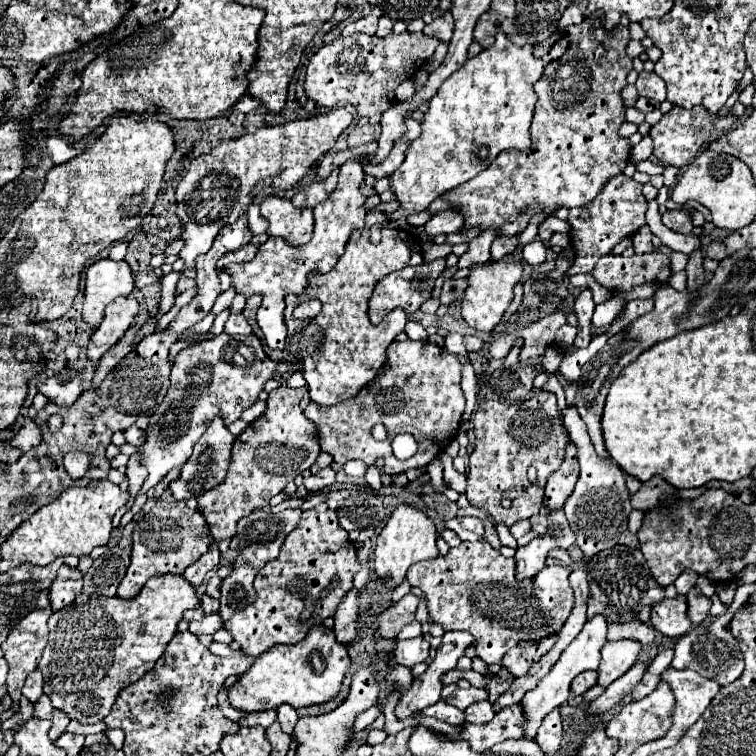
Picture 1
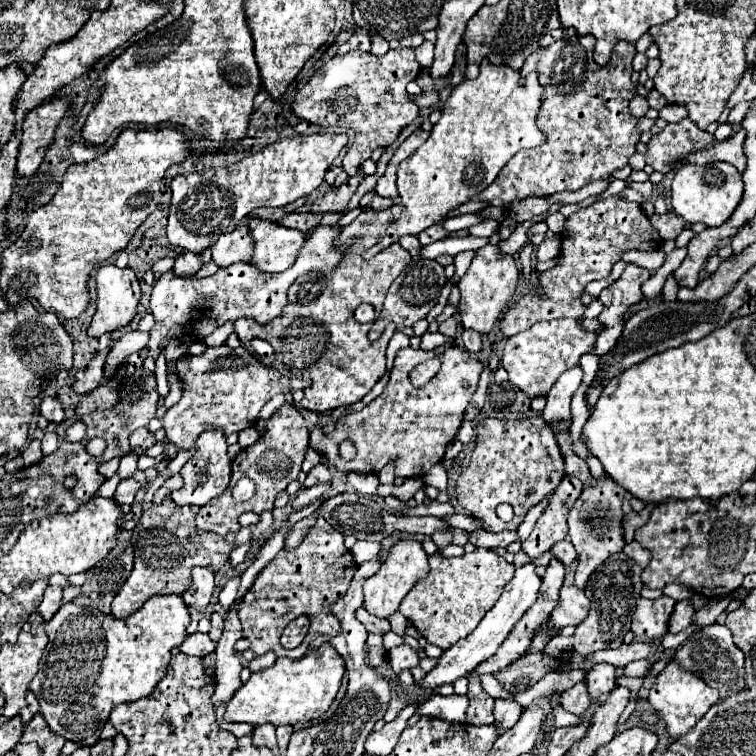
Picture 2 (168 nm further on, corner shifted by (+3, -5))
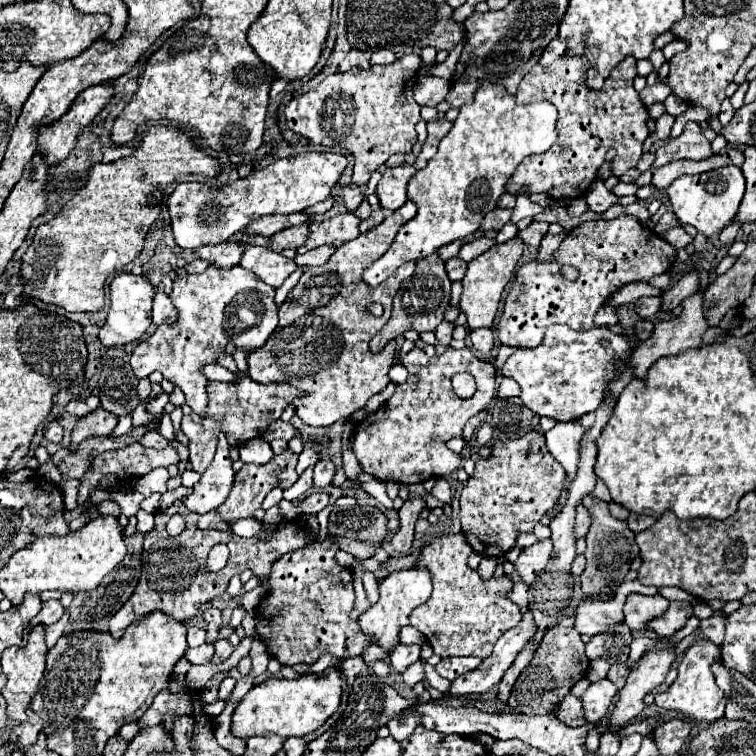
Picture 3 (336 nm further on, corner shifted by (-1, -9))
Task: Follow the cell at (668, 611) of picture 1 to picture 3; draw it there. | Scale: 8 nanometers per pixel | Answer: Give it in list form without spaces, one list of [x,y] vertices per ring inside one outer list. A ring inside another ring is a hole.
[[[629,594],[625,602],[625,624],[629,628],[641,628],[647,626],[649,620],[665,614],[667,600],[661,594],[655,596],[643,596],[643,594]]]

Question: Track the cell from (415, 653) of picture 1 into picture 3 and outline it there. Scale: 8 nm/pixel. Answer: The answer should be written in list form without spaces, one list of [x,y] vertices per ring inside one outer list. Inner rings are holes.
[[[399,644],[389,656],[389,662],[395,672],[405,672],[405,668],[409,668],[413,662],[419,660],[419,652],[421,652],[421,646],[417,644],[411,644],[411,646]]]

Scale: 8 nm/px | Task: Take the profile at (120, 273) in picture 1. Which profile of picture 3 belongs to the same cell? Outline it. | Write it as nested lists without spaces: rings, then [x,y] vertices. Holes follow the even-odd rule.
[[[117,274],[111,282],[111,310],[105,326],[99,332],[99,340],[103,346],[125,346],[135,340],[141,340],[151,326],[151,306],[155,298],[155,288],[145,276],[135,274]]]

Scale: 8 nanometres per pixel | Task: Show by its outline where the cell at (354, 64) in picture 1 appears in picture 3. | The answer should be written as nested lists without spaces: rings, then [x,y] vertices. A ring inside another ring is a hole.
[[[409,54],[387,66],[331,74],[317,88],[301,94],[297,104],[287,104],[287,126],[317,146],[325,140],[337,140],[337,146],[353,154],[351,184],[367,184],[371,174],[385,164],[391,154],[411,152],[417,140],[415,124],[421,116],[417,102],[413,102],[413,82],[419,66],[421,58],[417,54]]]

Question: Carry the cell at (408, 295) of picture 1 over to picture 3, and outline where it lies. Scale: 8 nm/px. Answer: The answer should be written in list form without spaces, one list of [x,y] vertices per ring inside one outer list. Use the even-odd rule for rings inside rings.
[[[431,254],[429,258],[423,258],[421,262],[417,262],[415,274],[401,284],[399,292],[393,298],[393,314],[389,322],[369,342],[371,352],[381,352],[389,340],[401,336],[407,330],[433,332],[443,322],[443,314],[449,306],[449,298],[451,298],[451,280],[445,272],[445,262],[437,254]]]

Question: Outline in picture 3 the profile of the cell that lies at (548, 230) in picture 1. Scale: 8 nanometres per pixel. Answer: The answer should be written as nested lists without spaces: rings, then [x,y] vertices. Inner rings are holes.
[[[533,222],[533,224],[529,224],[525,230],[519,230],[519,238],[521,238],[525,244],[529,244],[529,246],[539,248],[539,242],[541,242],[543,236],[547,234],[547,228],[549,228],[547,222]]]

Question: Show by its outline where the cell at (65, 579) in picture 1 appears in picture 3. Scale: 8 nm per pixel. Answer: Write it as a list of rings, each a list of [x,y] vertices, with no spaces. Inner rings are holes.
[[[49,600],[43,604],[41,612],[29,622],[29,628],[37,626],[37,624],[43,624],[43,626],[49,626],[49,624],[55,624],[59,618],[63,616],[63,606],[59,600]]]

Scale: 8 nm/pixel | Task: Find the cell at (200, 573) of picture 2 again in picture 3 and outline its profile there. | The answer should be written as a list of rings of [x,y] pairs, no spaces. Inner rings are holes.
[[[207,608],[203,612],[203,620],[205,620],[205,632],[207,632],[207,644],[215,644],[217,640],[221,640],[219,636],[219,628],[221,628],[221,612],[215,608]]]

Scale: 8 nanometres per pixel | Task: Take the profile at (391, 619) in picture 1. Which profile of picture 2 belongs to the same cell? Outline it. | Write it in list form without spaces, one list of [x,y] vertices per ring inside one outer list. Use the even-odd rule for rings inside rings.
[[[359,608],[359,610],[357,610],[357,620],[365,626],[365,630],[367,630],[369,634],[387,634],[387,632],[391,630],[389,620],[377,618],[377,616],[369,614],[365,608]]]

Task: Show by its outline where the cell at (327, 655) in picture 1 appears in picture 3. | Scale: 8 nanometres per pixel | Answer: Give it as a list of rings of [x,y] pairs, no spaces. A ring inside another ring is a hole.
[[[331,668],[325,674],[305,674],[297,680],[271,678],[259,686],[253,686],[233,712],[231,732],[237,738],[277,734],[281,738],[307,736],[321,728],[327,718],[339,708],[341,702],[341,674]]]

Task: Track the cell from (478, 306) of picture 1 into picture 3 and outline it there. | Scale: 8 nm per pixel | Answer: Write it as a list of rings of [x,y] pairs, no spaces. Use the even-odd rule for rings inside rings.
[[[519,236],[507,240],[505,244],[497,244],[493,248],[489,248],[487,252],[483,252],[481,256],[477,256],[475,260],[469,262],[467,274],[461,280],[463,284],[463,294],[461,294],[461,312],[467,314],[467,326],[473,328],[491,328],[495,314],[497,314],[497,306],[503,294],[503,288],[507,286],[507,282],[511,280],[517,262],[523,254],[523,240]]]

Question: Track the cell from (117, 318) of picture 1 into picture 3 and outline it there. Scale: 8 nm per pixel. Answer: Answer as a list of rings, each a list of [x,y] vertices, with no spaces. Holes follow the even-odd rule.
[[[91,396],[91,398],[85,398],[85,400],[71,400],[65,406],[65,412],[73,414],[77,418],[83,418],[83,416],[91,414],[95,408],[99,408],[99,402],[97,402],[97,396]]]

